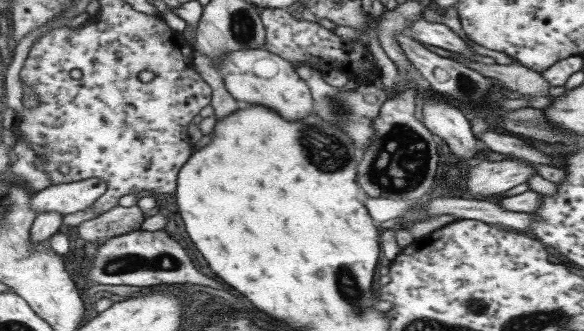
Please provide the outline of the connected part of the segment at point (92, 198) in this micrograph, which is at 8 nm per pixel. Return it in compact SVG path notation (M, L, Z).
M102 178L78 180L69 183L52 184L34 192L31 206L36 214L59 212L62 216L84 211L103 196L107 183Z

